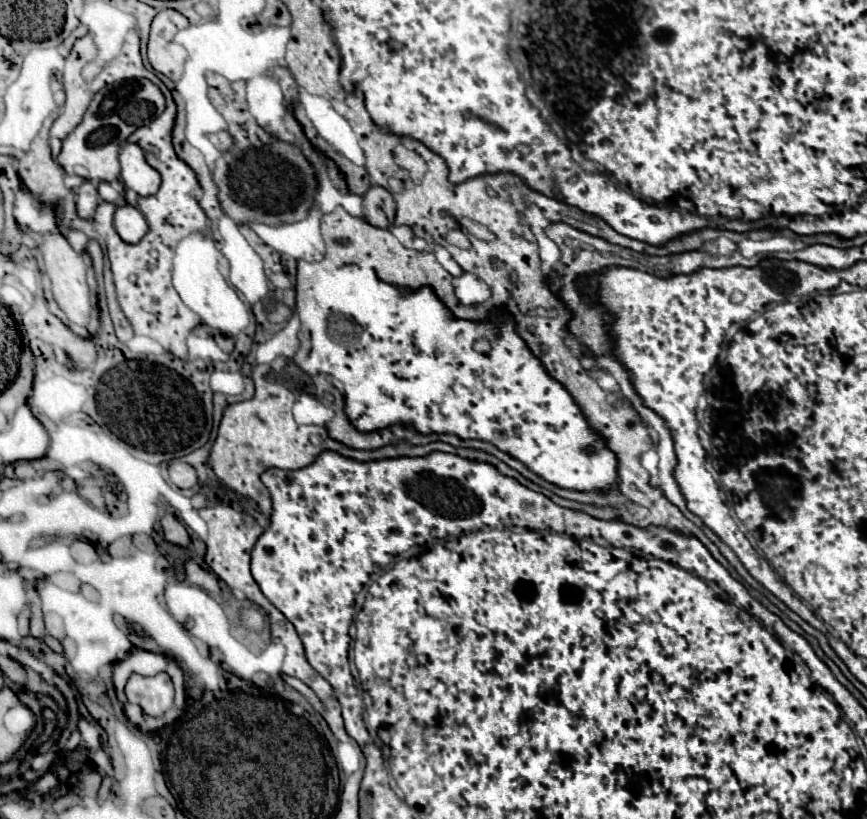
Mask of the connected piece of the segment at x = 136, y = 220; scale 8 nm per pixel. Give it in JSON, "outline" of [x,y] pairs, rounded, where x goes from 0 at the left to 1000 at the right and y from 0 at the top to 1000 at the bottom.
{"outline":[[[143,249],[143,252],[136,252],[131,259],[131,278],[143,295],[155,298],[168,286],[171,271],[164,256],[159,256],[159,252]]]}

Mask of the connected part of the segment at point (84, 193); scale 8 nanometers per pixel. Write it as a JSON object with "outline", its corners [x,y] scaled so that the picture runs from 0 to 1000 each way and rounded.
{"outline":[[[95,220],[95,227],[90,232],[90,261],[95,266],[106,266],[108,264],[108,256],[113,252],[113,232],[111,232],[111,225],[108,222],[99,222]]]}

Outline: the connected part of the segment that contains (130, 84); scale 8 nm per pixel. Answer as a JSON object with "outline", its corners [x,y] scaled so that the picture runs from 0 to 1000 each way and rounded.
{"outline":[[[171,95],[143,98],[143,100],[134,100],[129,105],[118,107],[108,117],[106,127],[101,129],[95,149],[74,171],[72,186],[67,190],[69,203],[76,208],[76,212],[90,212],[108,222],[113,220],[127,222],[136,217],[138,215],[138,198],[136,198],[138,178],[145,176],[148,166],[159,154],[166,154],[173,147],[182,144],[189,134],[191,134],[191,120],[187,110]]]}

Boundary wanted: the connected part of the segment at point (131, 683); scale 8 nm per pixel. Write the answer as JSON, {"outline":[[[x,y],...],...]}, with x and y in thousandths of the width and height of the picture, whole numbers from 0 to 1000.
{"outline":[[[191,821],[175,828],[152,823],[145,835],[148,857],[157,857],[173,874],[187,874],[201,862],[201,838]]]}

